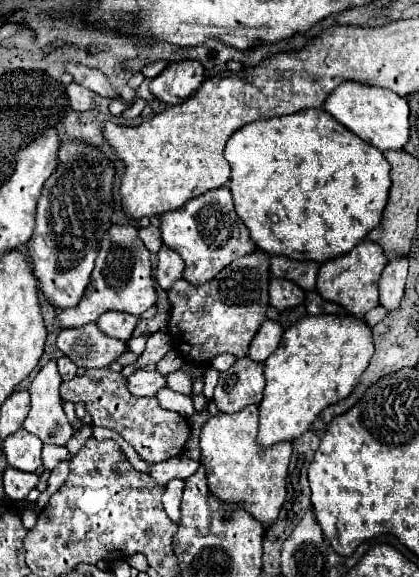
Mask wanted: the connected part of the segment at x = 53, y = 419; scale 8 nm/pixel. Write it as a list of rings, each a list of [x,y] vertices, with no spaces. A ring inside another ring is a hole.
[[[47,361],[29,385],[31,411],[23,423],[23,429],[37,435],[43,443],[65,445],[73,433],[67,423],[61,405],[61,377],[57,373],[55,361]]]

